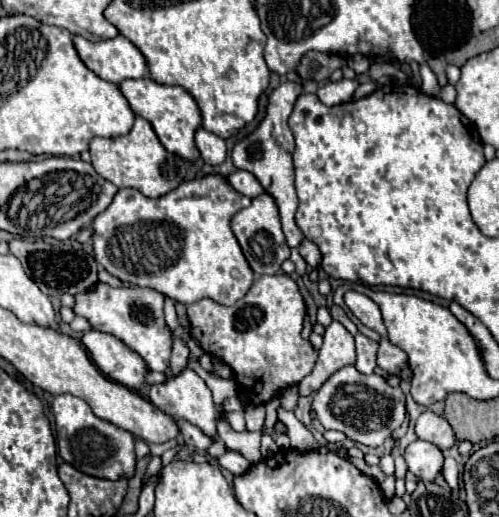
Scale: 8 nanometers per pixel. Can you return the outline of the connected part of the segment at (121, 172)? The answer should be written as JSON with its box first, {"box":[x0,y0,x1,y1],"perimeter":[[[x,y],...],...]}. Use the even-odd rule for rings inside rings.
{"box":[90,117,184,197],"perimeter":[[[136,117],[136,123],[128,135],[114,139],[94,137],[90,143],[90,157],[98,175],[116,187],[138,189],[146,197],[162,197],[182,181],[180,175],[184,169],[184,159],[168,153],[158,141],[152,125],[142,117]]]}

